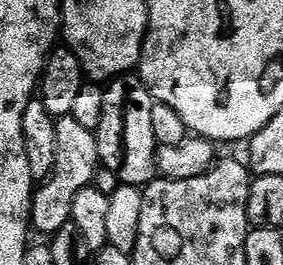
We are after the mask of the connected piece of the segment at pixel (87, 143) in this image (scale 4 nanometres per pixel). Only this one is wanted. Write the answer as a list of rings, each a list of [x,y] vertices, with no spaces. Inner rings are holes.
[[[70,116],[56,121],[57,128],[57,164],[53,172],[34,191],[31,200],[31,225],[36,231],[54,236],[66,222],[71,221],[73,200],[81,188],[92,185],[95,173],[101,165],[99,160],[99,140],[96,131],[81,128],[77,120]]]

